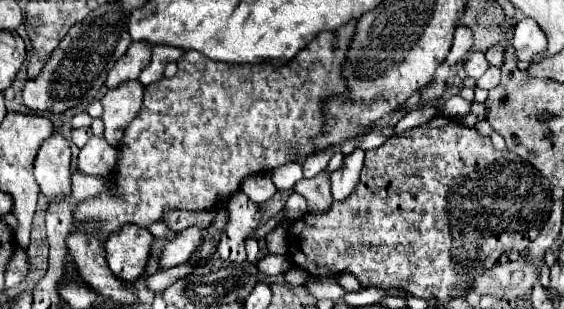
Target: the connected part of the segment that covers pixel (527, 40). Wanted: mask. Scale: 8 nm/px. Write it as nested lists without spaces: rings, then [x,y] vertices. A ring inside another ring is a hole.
[[[524,17],[518,21],[514,29],[514,49],[520,61],[536,61],[540,53],[546,51],[548,39],[546,33],[532,21],[532,17]]]

